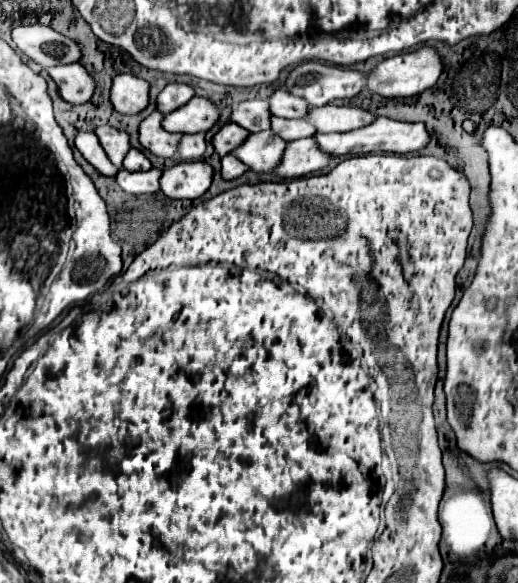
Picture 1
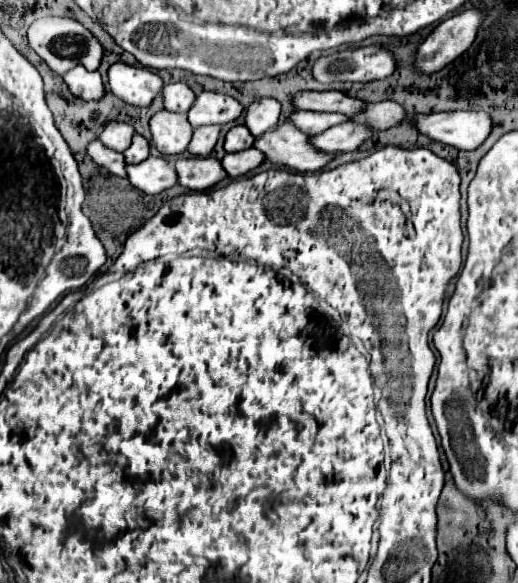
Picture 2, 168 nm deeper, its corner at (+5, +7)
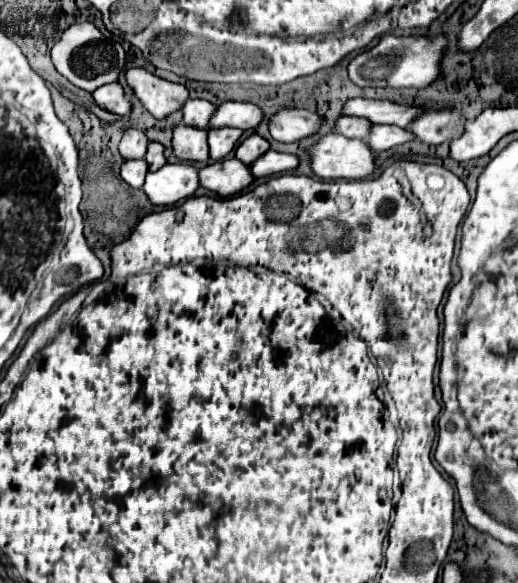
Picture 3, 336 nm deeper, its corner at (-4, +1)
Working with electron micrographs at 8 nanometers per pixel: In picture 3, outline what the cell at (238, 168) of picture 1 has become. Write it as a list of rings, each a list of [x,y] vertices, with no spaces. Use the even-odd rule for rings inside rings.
[[[268,151],[264,153],[258,161],[252,163],[252,173],[254,177],[270,177],[276,173],[292,171],[300,165],[300,159],[292,153],[278,153],[278,151]]]

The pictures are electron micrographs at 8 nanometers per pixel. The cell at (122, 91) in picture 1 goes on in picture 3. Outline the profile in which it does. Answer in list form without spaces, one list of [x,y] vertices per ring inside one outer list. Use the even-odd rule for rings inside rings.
[[[128,69],[126,81],[156,119],[164,119],[170,113],[180,111],[188,101],[188,89],[184,85],[160,79],[146,69]]]

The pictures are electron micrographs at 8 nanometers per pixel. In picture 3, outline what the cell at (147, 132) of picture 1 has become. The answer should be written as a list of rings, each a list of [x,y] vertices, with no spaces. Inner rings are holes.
[[[184,123],[174,127],[172,149],[182,161],[208,161],[208,133],[202,129],[186,127]]]

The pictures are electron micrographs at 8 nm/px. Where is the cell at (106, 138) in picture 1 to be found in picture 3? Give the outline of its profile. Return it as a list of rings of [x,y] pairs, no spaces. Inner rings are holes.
[[[126,129],[120,141],[120,155],[124,159],[142,159],[146,153],[146,145],[148,145],[148,139],[142,131]]]

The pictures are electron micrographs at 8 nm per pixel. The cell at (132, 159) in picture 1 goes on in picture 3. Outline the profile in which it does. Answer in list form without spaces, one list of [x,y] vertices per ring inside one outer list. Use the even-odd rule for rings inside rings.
[[[150,143],[146,151],[146,163],[150,171],[158,171],[162,165],[166,165],[166,155],[164,155],[164,145],[162,143]]]

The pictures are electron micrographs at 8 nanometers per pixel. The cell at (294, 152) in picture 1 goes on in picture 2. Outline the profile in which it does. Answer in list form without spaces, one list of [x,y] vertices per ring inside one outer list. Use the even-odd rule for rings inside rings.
[[[345,121],[345,123],[339,123],[339,125],[325,129],[319,135],[309,137],[309,141],[321,153],[341,155],[341,153],[355,151],[357,147],[361,147],[361,143],[367,137],[371,137],[371,131],[365,131],[365,127],[361,127],[359,123]]]

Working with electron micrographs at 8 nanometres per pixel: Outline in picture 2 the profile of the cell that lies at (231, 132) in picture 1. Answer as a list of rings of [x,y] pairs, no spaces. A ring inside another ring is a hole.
[[[235,125],[227,131],[225,135],[225,151],[227,153],[235,153],[235,151],[243,151],[243,149],[249,149],[253,145],[253,135],[251,131],[245,127],[245,125]]]

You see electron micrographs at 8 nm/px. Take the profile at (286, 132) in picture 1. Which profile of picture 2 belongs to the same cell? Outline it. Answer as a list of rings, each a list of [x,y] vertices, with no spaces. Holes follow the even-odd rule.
[[[293,111],[289,121],[303,131],[305,135],[317,135],[331,125],[347,121],[347,115],[341,113],[315,113],[315,111]]]

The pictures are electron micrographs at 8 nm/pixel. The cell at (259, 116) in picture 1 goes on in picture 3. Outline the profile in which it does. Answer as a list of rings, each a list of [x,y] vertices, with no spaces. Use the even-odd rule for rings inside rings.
[[[282,109],[270,121],[270,135],[280,143],[294,143],[318,133],[322,117],[306,109]]]

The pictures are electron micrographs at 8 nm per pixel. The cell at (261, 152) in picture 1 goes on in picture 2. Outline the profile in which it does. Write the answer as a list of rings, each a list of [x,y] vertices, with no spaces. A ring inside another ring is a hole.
[[[289,121],[265,131],[253,143],[267,161],[285,165],[295,171],[317,171],[325,167],[333,155],[325,155],[309,147],[309,137],[297,131]]]

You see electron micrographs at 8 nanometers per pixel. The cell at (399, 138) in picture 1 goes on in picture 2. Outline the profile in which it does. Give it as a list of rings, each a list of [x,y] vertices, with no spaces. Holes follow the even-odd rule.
[[[447,111],[415,115],[411,125],[431,141],[471,151],[487,139],[491,131],[491,117],[483,111]]]

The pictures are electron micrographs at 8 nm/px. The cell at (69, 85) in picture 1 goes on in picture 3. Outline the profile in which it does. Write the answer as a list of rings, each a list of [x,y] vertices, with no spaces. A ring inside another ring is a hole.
[[[110,83],[110,85],[102,85],[98,87],[94,93],[92,93],[94,101],[110,111],[110,113],[116,113],[116,115],[122,115],[122,117],[128,117],[132,113],[132,103],[126,99],[124,95],[124,89],[120,83]]]

